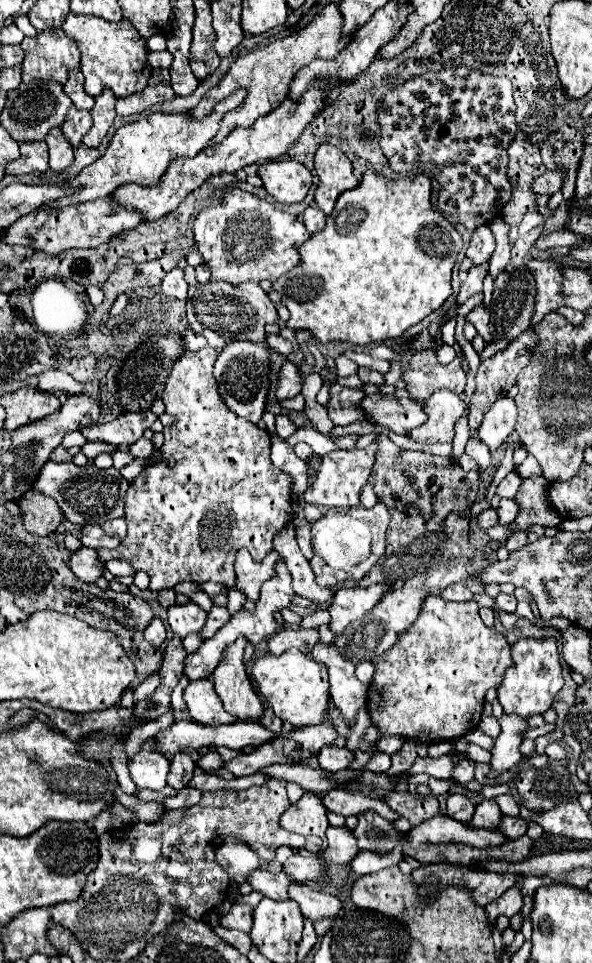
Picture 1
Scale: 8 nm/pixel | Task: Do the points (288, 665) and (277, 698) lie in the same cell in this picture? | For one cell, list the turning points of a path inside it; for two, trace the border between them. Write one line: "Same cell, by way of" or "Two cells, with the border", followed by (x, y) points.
Same cell, by way of (284, 682)

